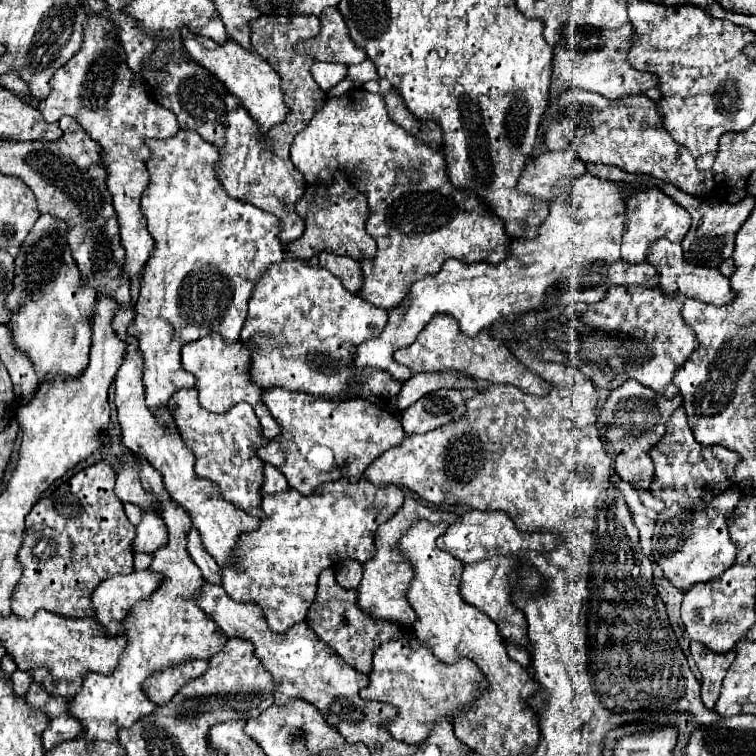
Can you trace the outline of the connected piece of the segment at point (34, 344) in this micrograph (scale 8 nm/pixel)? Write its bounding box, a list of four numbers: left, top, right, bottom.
[6,215,96,381]

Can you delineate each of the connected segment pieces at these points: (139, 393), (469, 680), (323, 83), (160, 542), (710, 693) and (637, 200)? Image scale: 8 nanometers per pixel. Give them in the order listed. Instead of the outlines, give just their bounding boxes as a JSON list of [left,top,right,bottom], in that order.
[[116,343,258,565],[360,631,486,743],[312,63,348,91],[132,511,166,551],[690,641,734,709],[622,187,692,263]]

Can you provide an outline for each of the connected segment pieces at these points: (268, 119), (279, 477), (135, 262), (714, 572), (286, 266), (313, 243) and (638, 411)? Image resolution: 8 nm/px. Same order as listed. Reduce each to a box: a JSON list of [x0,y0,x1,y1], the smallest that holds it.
[[182,29,288,133],[262,463,288,493],[44,13,180,279],[652,489,740,593],[240,259,386,395],[286,173,376,259],[602,393,682,493]]

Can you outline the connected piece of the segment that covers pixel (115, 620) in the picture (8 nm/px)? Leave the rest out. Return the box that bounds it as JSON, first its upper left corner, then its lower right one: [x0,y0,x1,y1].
[90,571,158,635]

